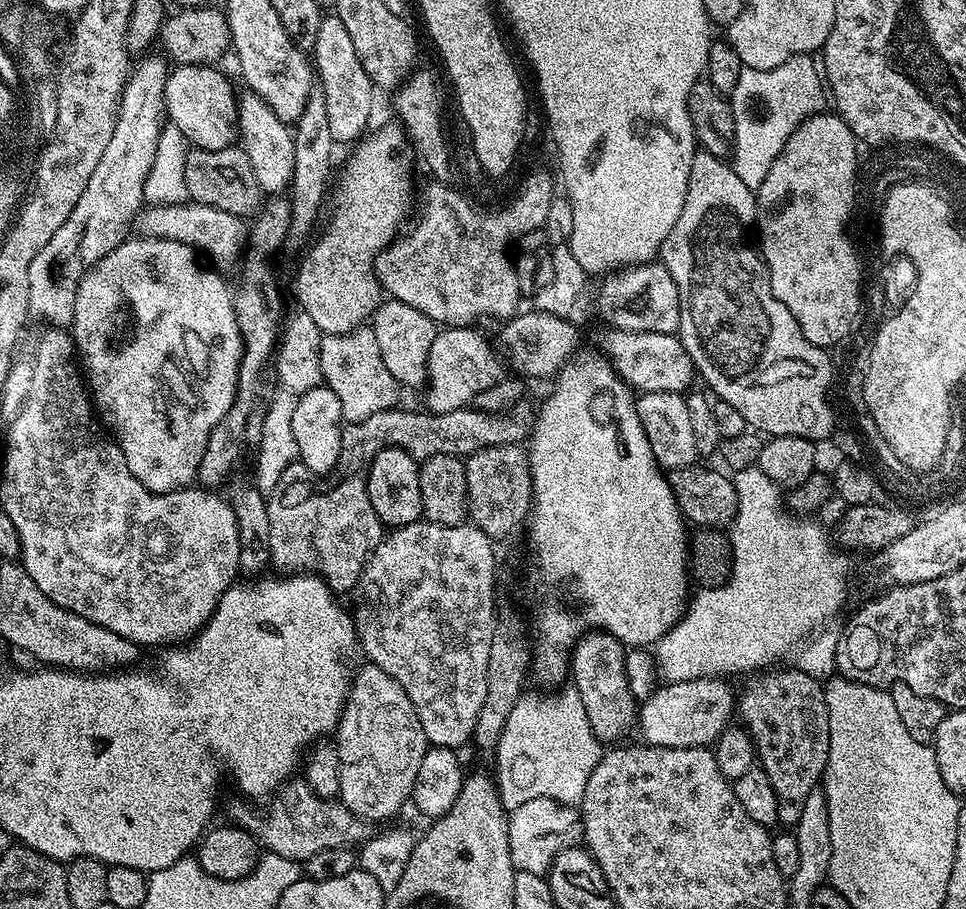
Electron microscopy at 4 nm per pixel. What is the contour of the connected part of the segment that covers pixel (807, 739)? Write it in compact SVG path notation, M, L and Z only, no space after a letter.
M789 670L789 672L772 672L769 674L769 676L758 676L762 674L756 674L751 677L753 678L752 681L749 682L748 685L745 686L744 688L744 693L741 694L739 693L738 696L738 716L740 712L740 719L739 723L742 725L743 731L747 732L749 737L750 737L750 743L753 745L755 748L755 755L758 757L758 764L759 767L764 769L764 773L767 774L767 776L770 778L770 786L774 786L774 794L776 795L776 798L778 800L778 814L780 815L779 823L781 825L784 824L784 826L794 826L798 822L798 817L801 816L802 814L802 806L806 802L806 798L810 798L810 794L814 791L817 791L818 785L821 783L822 777L824 775L824 767L828 765L828 755L830 754L830 714L828 713L828 706L830 703L830 697L827 696L826 693L824 693L824 688L819 679L815 676L811 676L810 674L806 674L805 672L797 672L795 670Z

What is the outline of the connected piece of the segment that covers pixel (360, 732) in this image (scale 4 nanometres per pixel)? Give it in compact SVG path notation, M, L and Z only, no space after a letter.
M368 662L365 665L351 679L348 700L334 733L334 749L340 759L339 803L346 805L360 820L375 822L390 819L404 803L409 803L418 778L418 766L422 766L422 758L430 745L410 698L406 698L406 690L402 690L400 683L377 664Z

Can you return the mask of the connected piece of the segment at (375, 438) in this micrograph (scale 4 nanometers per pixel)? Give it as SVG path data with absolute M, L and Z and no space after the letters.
M528 402L518 403L507 412L480 412L471 406L449 412L411 412L397 406L370 414L370 418L357 424L345 423L342 450L331 479L315 476L305 464L297 462L284 471L274 490L267 493L271 567L280 574L321 577L336 594L351 588L353 591L359 585L368 557L386 535L386 526L374 514L368 493L368 471L379 452L401 448L417 458L434 454L467 458L484 447L527 441L533 423L534 408Z

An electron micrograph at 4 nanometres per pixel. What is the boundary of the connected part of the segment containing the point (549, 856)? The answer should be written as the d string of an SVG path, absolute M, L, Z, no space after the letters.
M548 797L530 800L509 813L507 838L512 867L517 872L544 876L563 847L577 845L584 835L580 813L571 805L561 805Z

